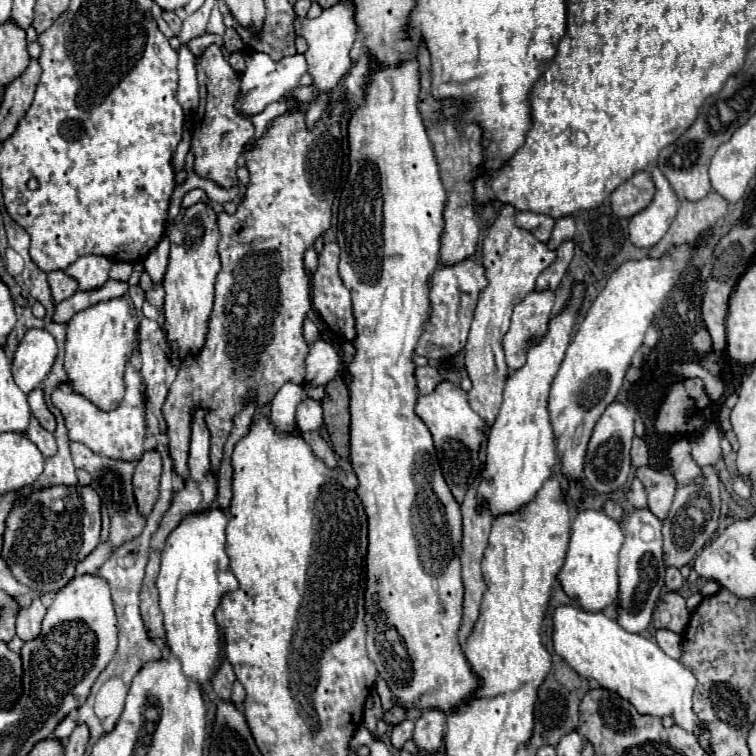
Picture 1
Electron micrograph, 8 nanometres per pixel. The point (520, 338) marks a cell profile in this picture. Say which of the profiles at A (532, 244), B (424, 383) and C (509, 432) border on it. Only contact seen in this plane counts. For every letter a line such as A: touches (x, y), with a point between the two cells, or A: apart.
A: touches (507, 330)
B: apart
C: touches (529, 346)

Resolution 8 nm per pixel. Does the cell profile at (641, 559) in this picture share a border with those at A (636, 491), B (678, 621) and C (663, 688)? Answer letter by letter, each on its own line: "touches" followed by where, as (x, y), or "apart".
A: touches (639, 507)
B: touches (655, 608)
C: touches (625, 628)

